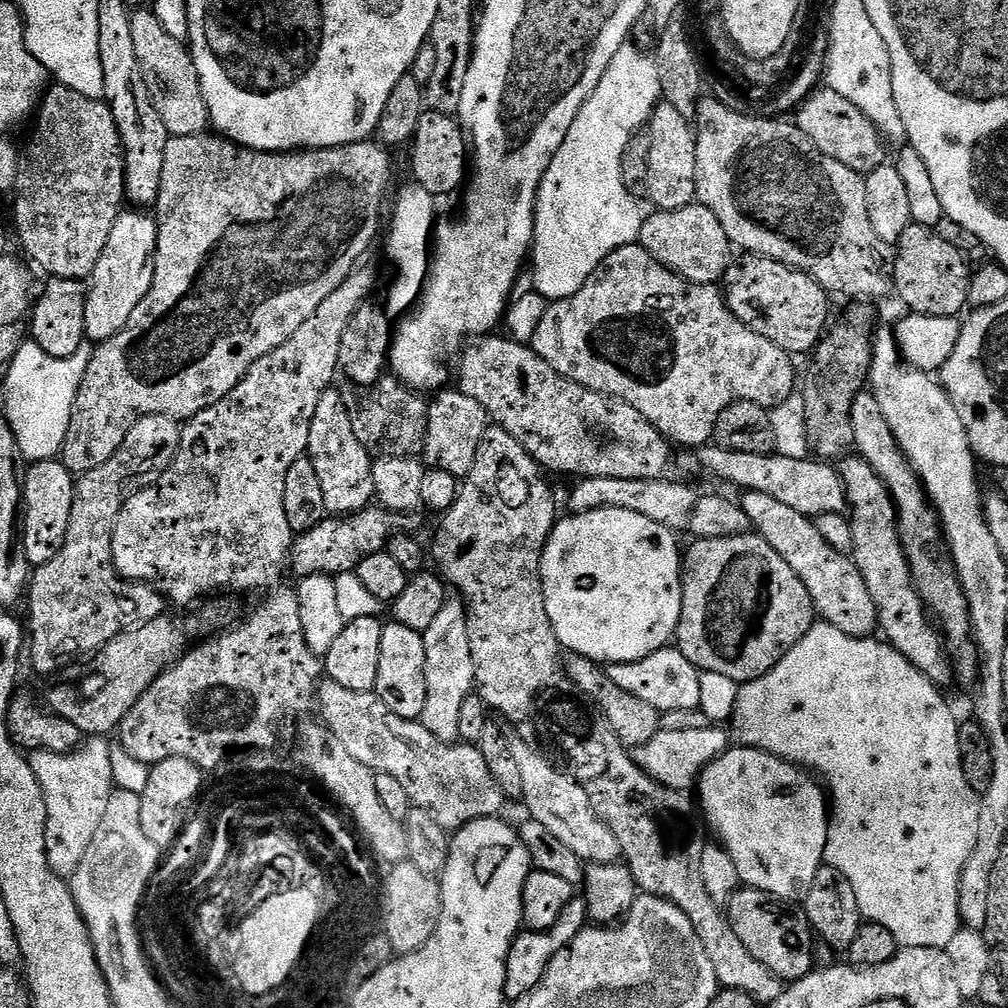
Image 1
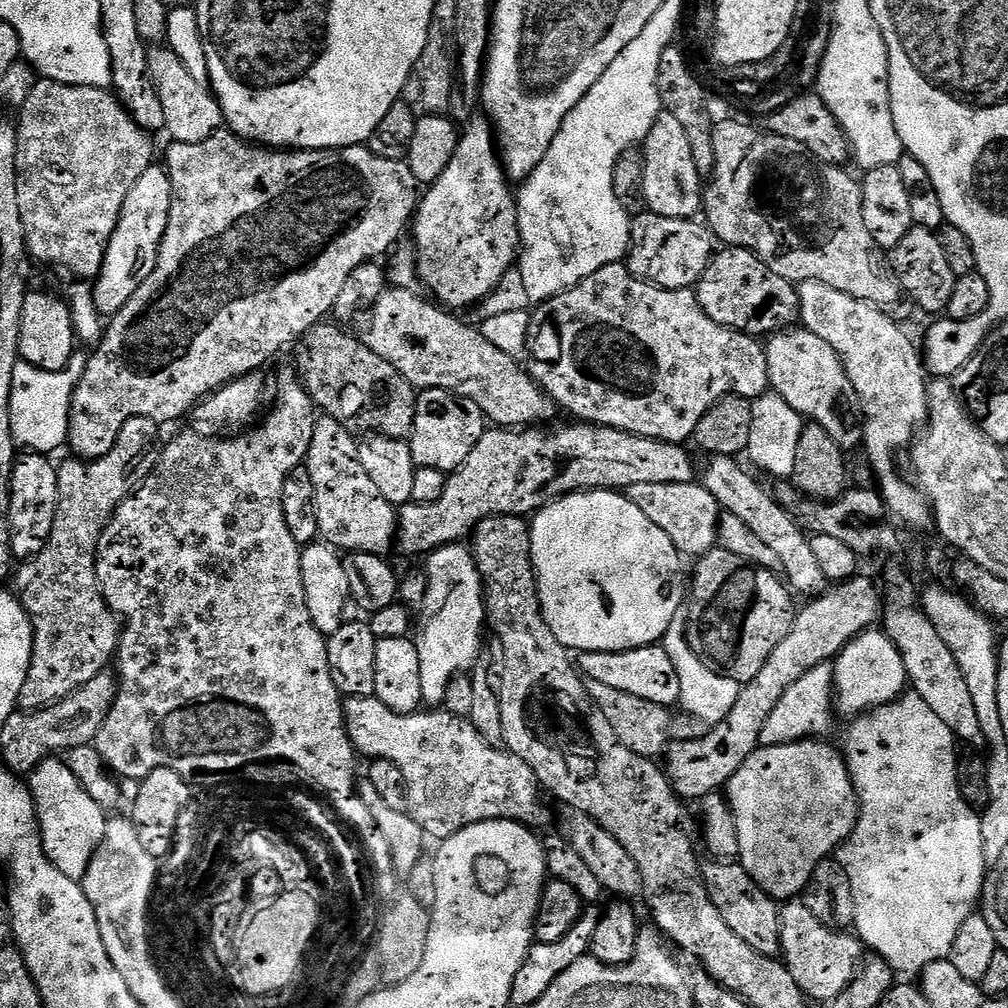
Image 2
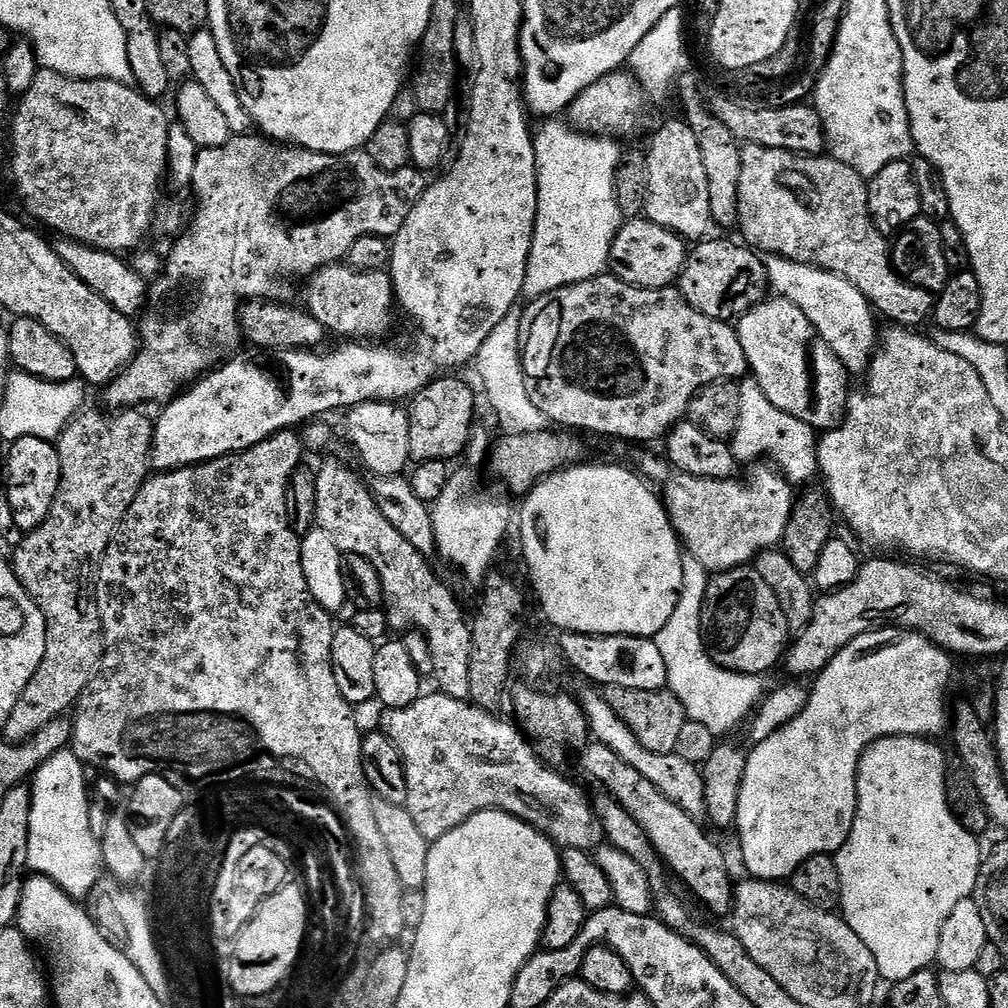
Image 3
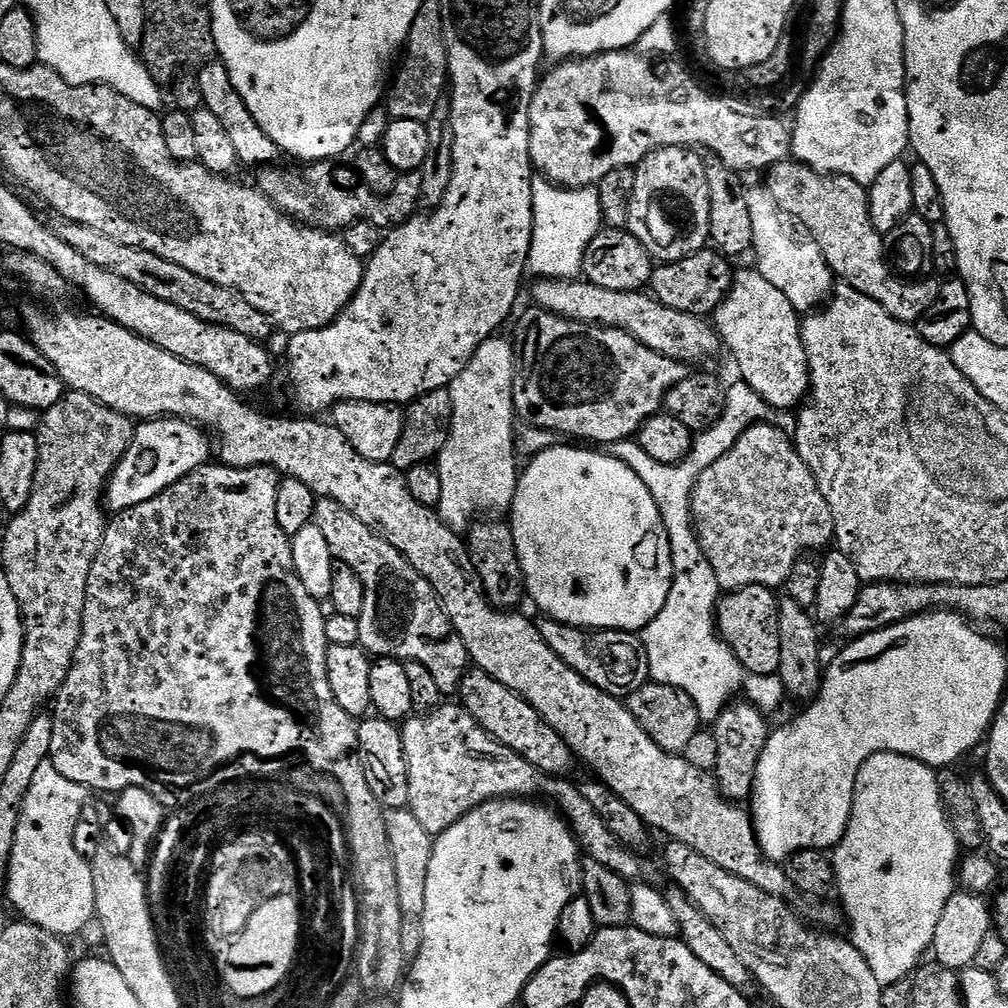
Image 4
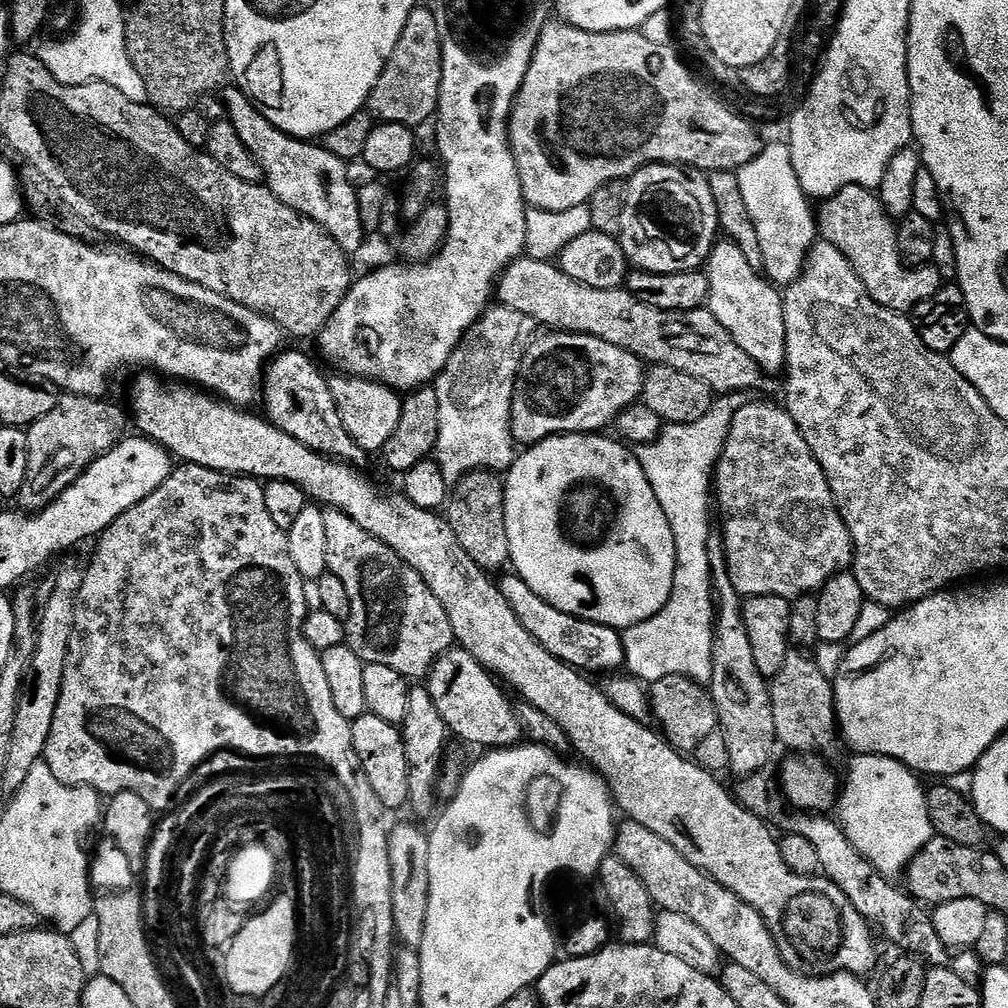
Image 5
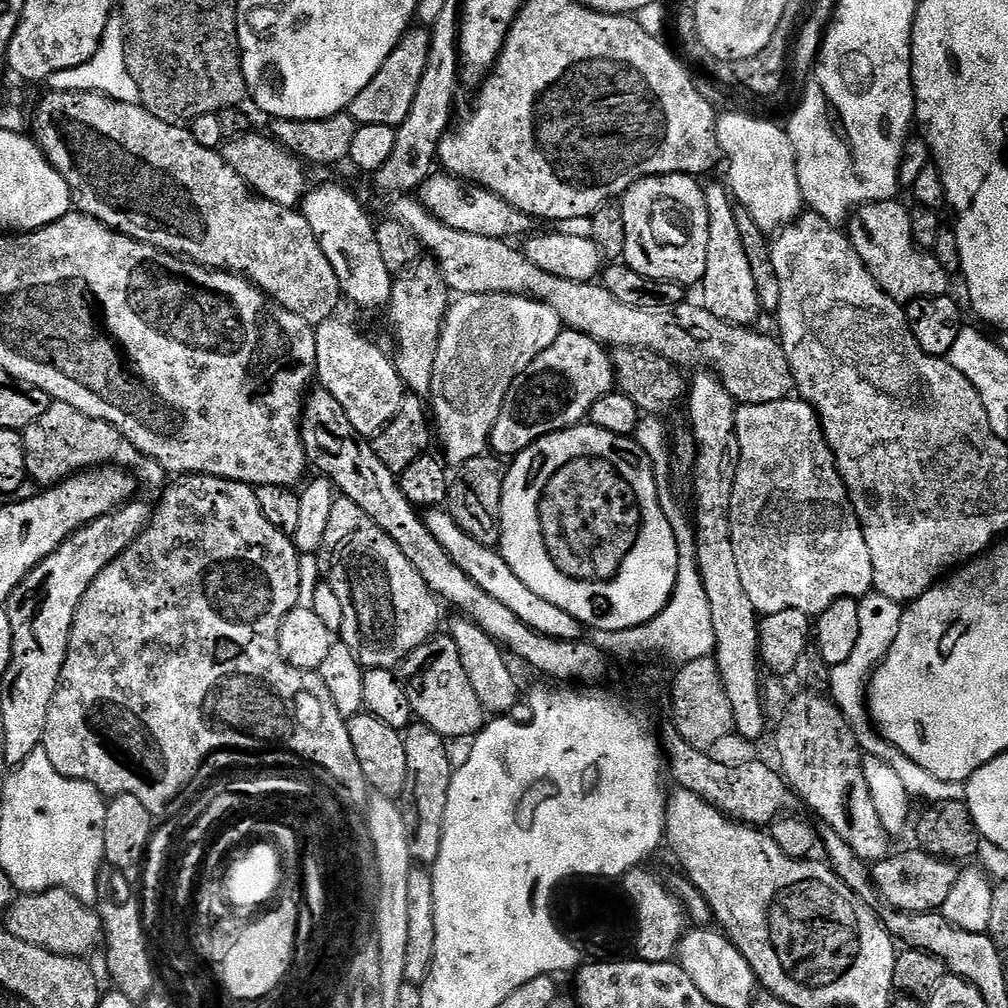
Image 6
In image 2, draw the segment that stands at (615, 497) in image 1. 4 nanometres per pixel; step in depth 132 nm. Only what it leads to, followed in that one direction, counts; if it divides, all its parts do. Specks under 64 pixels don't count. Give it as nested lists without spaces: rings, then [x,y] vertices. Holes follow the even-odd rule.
[[[703,483],[671,484],[670,486],[643,485],[630,486],[626,490],[628,499],[632,500],[674,542],[681,557],[699,558],[705,556],[711,548],[717,547],[716,531],[720,525],[722,509],[720,503],[704,488]]]

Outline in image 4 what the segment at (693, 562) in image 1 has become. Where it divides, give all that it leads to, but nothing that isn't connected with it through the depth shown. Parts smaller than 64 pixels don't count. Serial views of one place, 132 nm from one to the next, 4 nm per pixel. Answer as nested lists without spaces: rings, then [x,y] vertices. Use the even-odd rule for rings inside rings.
[[[746,586],[735,588],[733,592],[721,595],[720,602],[716,606],[716,631],[720,639],[730,646],[730,650],[742,662],[742,666],[753,676],[775,676],[780,671],[782,662],[782,650],[778,642],[778,610],[780,600],[777,593],[770,588],[762,586]]]

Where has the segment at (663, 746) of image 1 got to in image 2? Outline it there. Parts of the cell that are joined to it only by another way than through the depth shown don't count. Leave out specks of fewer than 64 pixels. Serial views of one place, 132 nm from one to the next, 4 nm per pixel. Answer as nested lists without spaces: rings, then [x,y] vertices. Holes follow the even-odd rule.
[[[857,574],[850,580],[837,583],[809,600],[812,601],[804,609],[801,607],[797,611],[794,622],[790,626],[790,634],[786,634],[786,638],[782,638],[782,643],[770,653],[770,658],[766,658],[766,666],[762,666],[762,670],[758,670],[756,677],[750,678],[750,682],[741,687],[738,702],[734,702],[734,710],[730,710],[730,714],[726,714],[724,721],[721,724],[711,725],[708,736],[700,738],[698,741],[678,741],[667,749],[666,775],[672,781],[672,789],[676,791],[676,795],[681,800],[700,802],[710,793],[721,791],[727,785],[728,780],[734,778],[738,766],[742,766],[742,762],[746,762],[746,758],[750,758],[750,754],[754,754],[754,750],[761,747],[760,739],[762,730],[766,726],[766,718],[770,718],[770,714],[774,714],[774,706],[778,706],[778,702],[782,702],[782,694],[786,694],[786,690],[790,690],[790,686],[794,686],[794,682],[798,682],[798,678],[802,678],[802,674],[814,670],[814,666],[822,666],[835,661],[847,644],[862,633],[869,631],[875,625],[872,623],[875,620],[877,623],[882,616],[881,589],[879,592],[863,574]]]

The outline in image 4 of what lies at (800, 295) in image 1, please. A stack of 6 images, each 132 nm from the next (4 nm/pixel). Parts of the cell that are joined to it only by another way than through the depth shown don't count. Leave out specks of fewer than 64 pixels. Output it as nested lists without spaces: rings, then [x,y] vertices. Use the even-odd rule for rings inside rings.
[[[719,250],[695,252],[673,264],[661,263],[652,270],[651,295],[656,297],[658,303],[670,306],[670,310],[711,317],[732,289],[732,264],[733,261]]]

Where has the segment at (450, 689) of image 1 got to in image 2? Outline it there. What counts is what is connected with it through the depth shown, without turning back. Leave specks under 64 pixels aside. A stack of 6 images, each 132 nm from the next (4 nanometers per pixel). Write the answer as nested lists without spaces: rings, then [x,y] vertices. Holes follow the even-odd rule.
[[[448,544],[426,557],[428,585],[424,603],[418,608],[420,629],[414,632],[418,666],[422,669],[422,698],[428,706],[443,705],[446,690],[456,676],[471,673],[480,652],[480,639],[486,636],[484,583],[472,557],[471,547]]]

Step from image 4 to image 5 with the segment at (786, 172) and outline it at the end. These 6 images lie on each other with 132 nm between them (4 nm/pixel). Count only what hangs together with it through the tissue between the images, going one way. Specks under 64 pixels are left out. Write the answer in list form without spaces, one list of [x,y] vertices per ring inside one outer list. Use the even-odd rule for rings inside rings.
[[[846,186],[818,208],[818,232],[823,243],[834,246],[834,250],[842,250],[854,274],[862,278],[862,286],[866,286],[869,298],[883,308],[908,314],[926,302],[926,298],[938,294],[942,281],[937,268],[925,266],[913,270],[902,262],[898,254],[896,226],[897,221],[889,216],[879,195],[871,188]]]

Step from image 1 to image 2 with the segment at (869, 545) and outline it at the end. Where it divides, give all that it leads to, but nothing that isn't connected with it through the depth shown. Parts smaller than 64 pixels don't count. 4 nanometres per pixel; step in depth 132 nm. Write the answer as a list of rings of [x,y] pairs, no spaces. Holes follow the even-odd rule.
[[[888,568],[884,572],[886,588],[886,603],[882,608],[882,631],[894,642],[898,654],[902,654],[902,666],[908,675],[911,691],[917,692],[938,714],[938,718],[952,731],[957,741],[979,745],[982,741],[982,726],[978,723],[978,714],[966,686],[966,677],[962,675],[962,666],[950,654],[950,646],[942,642],[938,630],[934,630],[934,622],[928,620],[928,615],[918,603],[918,588],[912,585],[912,580],[900,568]]]

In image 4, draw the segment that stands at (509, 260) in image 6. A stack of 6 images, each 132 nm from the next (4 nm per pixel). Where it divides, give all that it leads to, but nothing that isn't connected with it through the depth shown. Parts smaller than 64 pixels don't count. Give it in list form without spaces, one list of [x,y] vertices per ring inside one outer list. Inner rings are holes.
[[[537,279],[532,288],[532,301],[535,307],[543,308],[567,320],[577,320],[583,324],[600,324],[604,328],[621,328],[626,334],[638,338],[650,350],[658,350],[666,358],[683,360],[695,365],[695,360],[708,360],[722,348],[720,333],[705,317],[686,314],[682,310],[670,310],[670,306],[660,304],[656,297],[647,291],[619,292],[602,290],[602,286],[589,284],[587,279],[571,280]]]

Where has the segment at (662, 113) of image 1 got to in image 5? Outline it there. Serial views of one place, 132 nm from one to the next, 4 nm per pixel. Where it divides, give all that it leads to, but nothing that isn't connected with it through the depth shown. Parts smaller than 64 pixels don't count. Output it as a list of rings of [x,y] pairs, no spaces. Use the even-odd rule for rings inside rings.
[[[648,164],[639,168],[627,181],[626,211],[622,213],[622,230],[618,237],[629,265],[642,272],[690,272],[707,261],[713,244],[717,243],[720,223],[710,194],[710,182],[705,173],[682,164]]]

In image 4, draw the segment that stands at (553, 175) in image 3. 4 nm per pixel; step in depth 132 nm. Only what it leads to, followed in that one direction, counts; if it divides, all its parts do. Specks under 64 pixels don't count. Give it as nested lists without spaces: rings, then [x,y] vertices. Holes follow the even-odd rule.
[[[551,180],[532,181],[532,241],[527,271],[542,280],[571,280],[584,270],[584,255],[606,217],[595,187],[561,188]]]

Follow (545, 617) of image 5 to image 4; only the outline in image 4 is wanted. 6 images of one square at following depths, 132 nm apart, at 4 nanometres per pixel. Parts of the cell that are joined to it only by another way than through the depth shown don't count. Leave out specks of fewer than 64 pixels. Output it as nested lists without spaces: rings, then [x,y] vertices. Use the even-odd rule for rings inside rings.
[[[541,619],[538,627],[546,646],[566,662],[586,682],[598,686],[608,696],[627,698],[634,690],[649,683],[648,659],[644,641],[635,632],[575,628],[557,620]],[[542,621],[542,622],[541,622]]]

